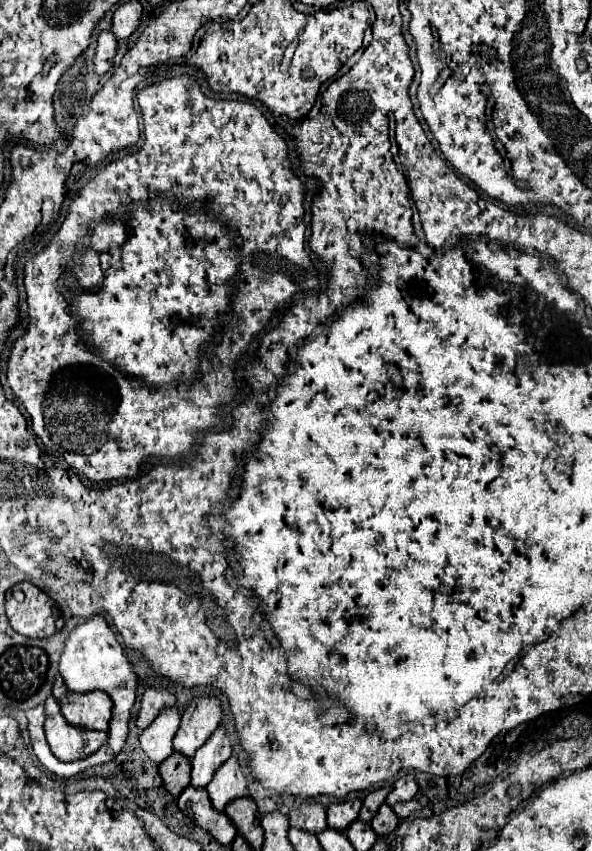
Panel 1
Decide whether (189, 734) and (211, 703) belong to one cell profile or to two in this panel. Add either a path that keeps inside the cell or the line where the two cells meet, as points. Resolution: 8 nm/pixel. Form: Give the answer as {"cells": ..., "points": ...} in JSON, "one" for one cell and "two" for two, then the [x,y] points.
{"cells":"one","points":[[197,718]]}

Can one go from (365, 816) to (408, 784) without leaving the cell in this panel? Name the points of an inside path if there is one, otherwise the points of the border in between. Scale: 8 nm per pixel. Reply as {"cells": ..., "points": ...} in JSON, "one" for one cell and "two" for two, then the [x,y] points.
{"cells":"two","points":[[385,803],[388,794],[390,794],[390,792],[393,790],[393,785]]}

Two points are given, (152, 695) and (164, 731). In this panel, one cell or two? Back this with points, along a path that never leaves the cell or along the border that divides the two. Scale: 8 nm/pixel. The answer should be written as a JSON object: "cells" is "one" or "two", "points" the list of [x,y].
{"cells":"two","points":[[140,732],[147,730],[148,726],[151,726],[152,722],[154,722],[154,720],[161,713],[163,713],[165,709],[175,707]]}

